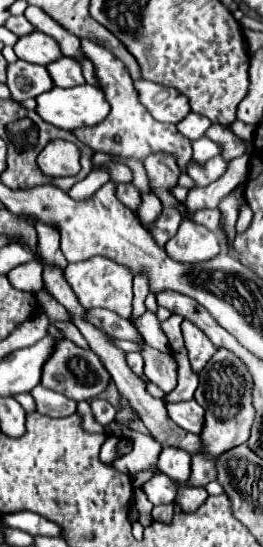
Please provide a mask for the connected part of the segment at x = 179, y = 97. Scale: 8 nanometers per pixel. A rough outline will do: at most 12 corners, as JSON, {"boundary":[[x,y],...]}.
{"boundary":[[137,80],[143,106],[159,122],[181,122],[189,100],[175,88]]}

